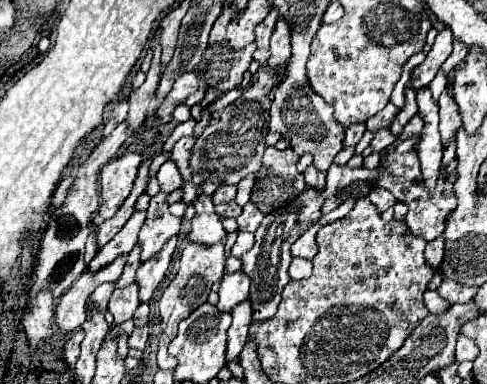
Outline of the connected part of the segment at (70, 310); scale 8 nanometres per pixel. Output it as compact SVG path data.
M119 255L113 263L101 267L97 273L85 271L77 279L77 283L59 299L55 307L55 323L61 331L71 333L83 325L83 321L87 319L87 313L85 313L87 297L93 293L97 285L105 281L117 281L119 275L123 273L125 261L127 261L127 255Z

